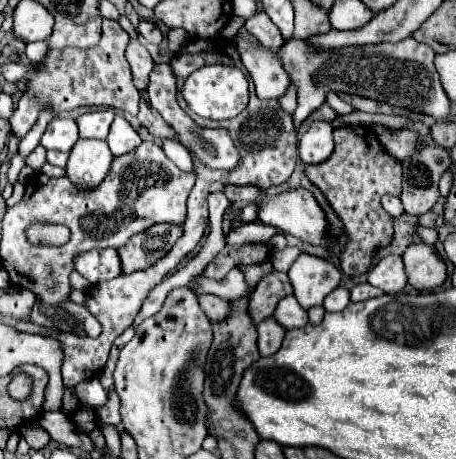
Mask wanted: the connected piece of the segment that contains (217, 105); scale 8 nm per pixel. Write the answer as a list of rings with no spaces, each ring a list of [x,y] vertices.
[[[224,64],[202,66],[186,78],[182,86],[182,96],[188,108],[198,116],[210,120],[230,120],[238,116],[248,104],[248,78],[236,66],[224,66]]]

